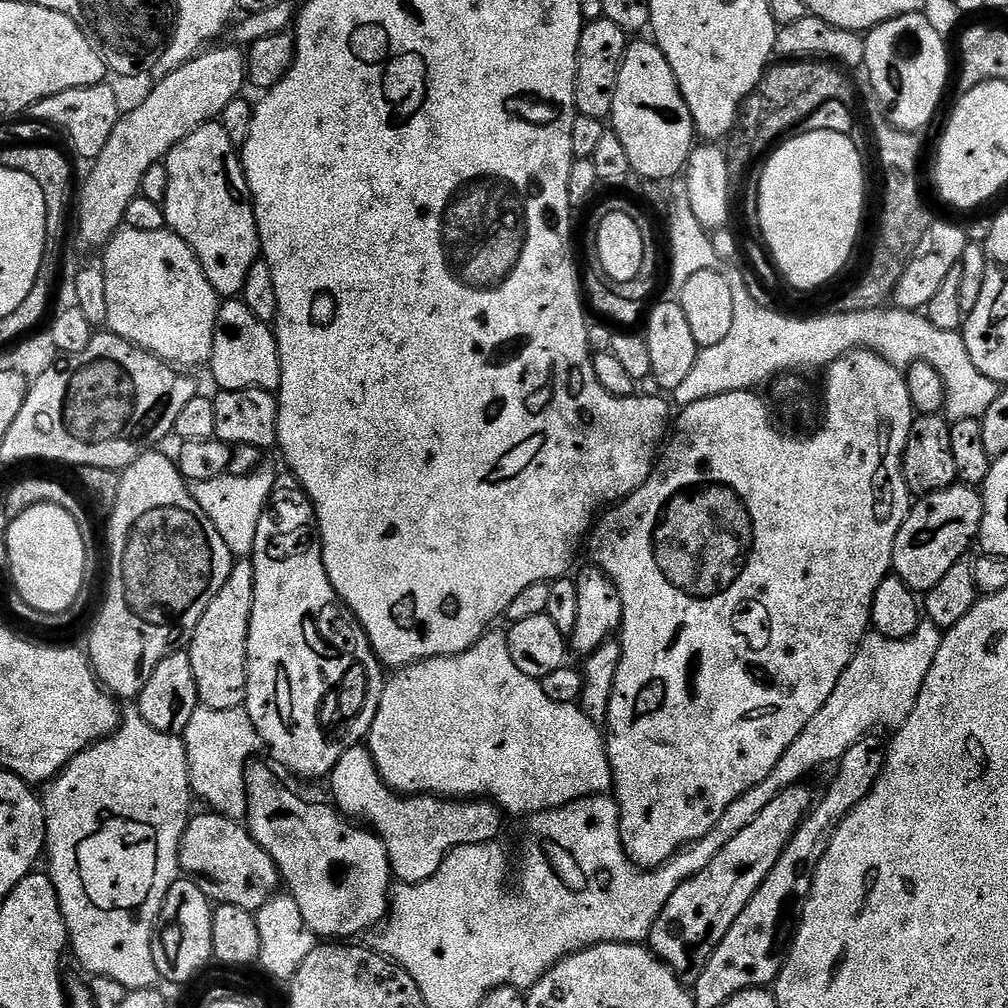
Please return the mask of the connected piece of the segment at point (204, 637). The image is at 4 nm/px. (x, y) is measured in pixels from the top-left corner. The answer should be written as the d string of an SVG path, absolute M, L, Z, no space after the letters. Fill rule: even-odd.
M240 558L232 565L230 578L206 606L196 629L190 633L186 651L194 672L199 703L214 710L239 708L244 702L244 687L248 684L248 622L252 613L252 561Z

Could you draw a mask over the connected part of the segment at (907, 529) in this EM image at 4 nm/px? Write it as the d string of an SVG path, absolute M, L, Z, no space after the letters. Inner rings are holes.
M959 482L919 497L894 538L892 572L913 592L927 594L955 563L969 555L968 547L979 537L983 513L983 495L975 487Z

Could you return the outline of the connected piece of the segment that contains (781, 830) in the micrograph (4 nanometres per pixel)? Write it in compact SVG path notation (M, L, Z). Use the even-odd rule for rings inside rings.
M794 784L781 788L769 804L761 807L751 824L734 834L734 838L730 838L730 842L718 850L710 866L694 873L690 879L682 882L682 886L678 886L678 890L674 890L674 894L670 894L670 902L666 902L662 914L658 914L647 943L658 959L673 972L697 973L704 969L718 942L726 938L726 930L734 926L734 918L746 910L746 902L754 898L766 874L774 870L774 862L778 862L788 840L812 811L814 795L811 790Z

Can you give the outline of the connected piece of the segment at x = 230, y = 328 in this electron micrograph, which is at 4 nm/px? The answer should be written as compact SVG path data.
M236 298L223 301L216 315L216 329L212 339L210 369L216 379L216 388L225 392L257 388L263 392L275 393L280 386L282 370L276 345L275 331L263 324L243 302Z

